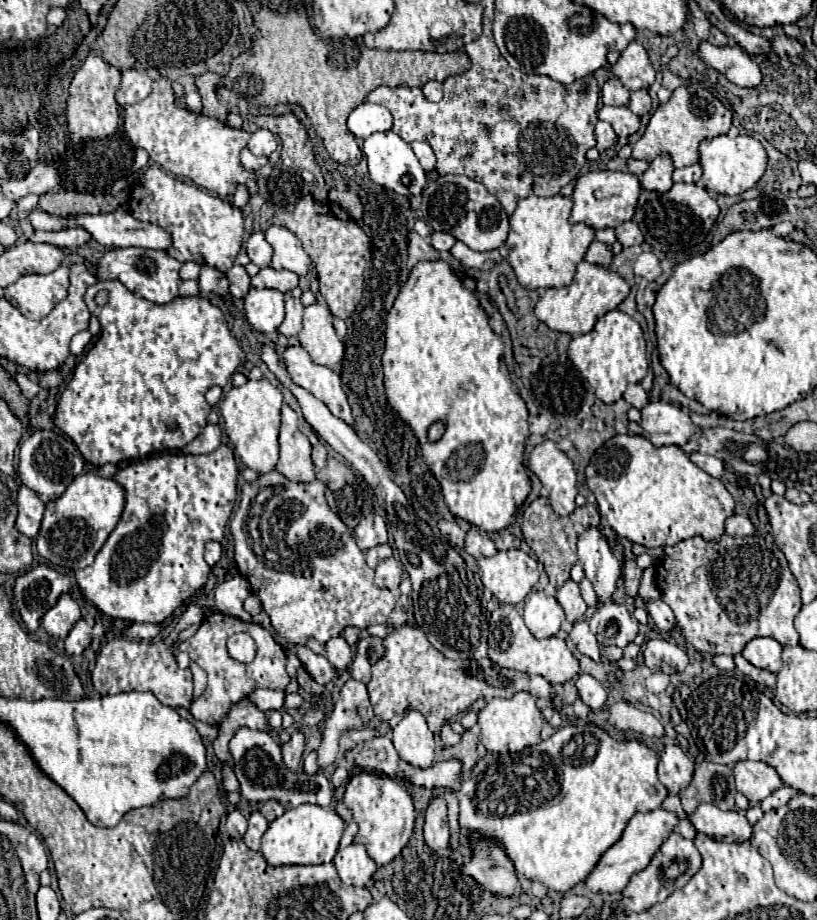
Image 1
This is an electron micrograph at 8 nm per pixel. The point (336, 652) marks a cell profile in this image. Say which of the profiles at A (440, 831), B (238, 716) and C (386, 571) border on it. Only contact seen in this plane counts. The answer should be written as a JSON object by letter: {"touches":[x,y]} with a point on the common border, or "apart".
{"A":"apart","B":"apart","C":"apart"}

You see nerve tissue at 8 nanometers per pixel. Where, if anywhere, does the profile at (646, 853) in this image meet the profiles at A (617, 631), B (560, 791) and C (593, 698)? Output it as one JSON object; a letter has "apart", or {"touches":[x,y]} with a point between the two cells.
{"A":"apart","B":{"touches":[618,839]},"C":"apart"}

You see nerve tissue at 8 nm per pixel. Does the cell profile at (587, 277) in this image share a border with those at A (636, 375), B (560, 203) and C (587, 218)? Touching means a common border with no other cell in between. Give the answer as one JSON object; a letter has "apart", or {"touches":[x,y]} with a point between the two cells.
{"A":{"touches":[595,323]},"B":{"touches":[565,285]},"C":"apart"}

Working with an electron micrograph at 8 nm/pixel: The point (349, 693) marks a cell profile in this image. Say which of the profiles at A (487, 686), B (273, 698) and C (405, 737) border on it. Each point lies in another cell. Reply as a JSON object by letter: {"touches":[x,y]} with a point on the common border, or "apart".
{"A":{"touches":[369,700]},"B":"apart","C":"apart"}

